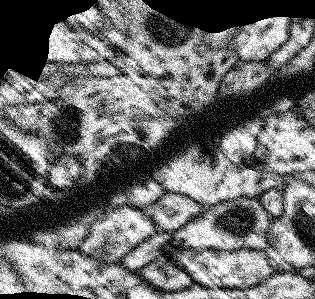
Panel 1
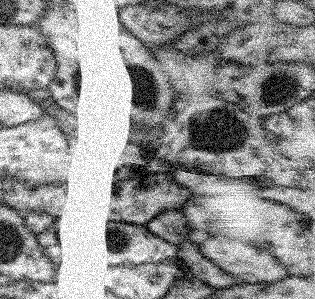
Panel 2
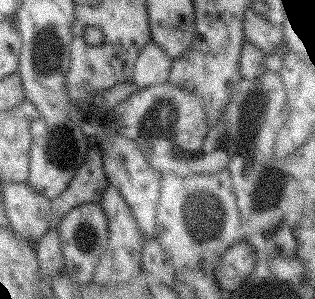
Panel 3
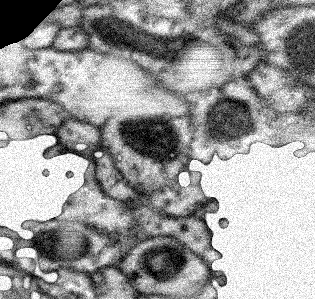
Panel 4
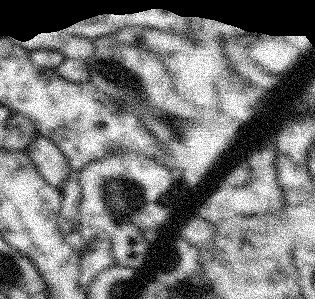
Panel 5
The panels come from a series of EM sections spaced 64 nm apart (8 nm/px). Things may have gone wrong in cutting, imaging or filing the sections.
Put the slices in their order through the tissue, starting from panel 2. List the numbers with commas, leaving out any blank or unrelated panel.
2, 1, 3, 4, 5

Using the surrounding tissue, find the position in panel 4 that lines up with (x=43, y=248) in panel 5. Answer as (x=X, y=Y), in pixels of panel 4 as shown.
(x=91, y=210)

